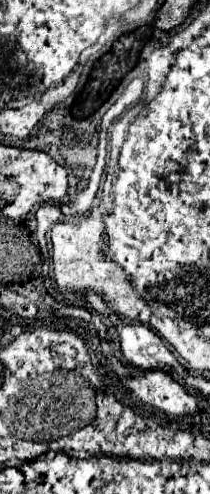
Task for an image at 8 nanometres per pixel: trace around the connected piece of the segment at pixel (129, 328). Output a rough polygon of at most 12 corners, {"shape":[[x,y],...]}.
{"shape":[[116,321],[122,353],[144,371],[184,367],[152,329]]}

